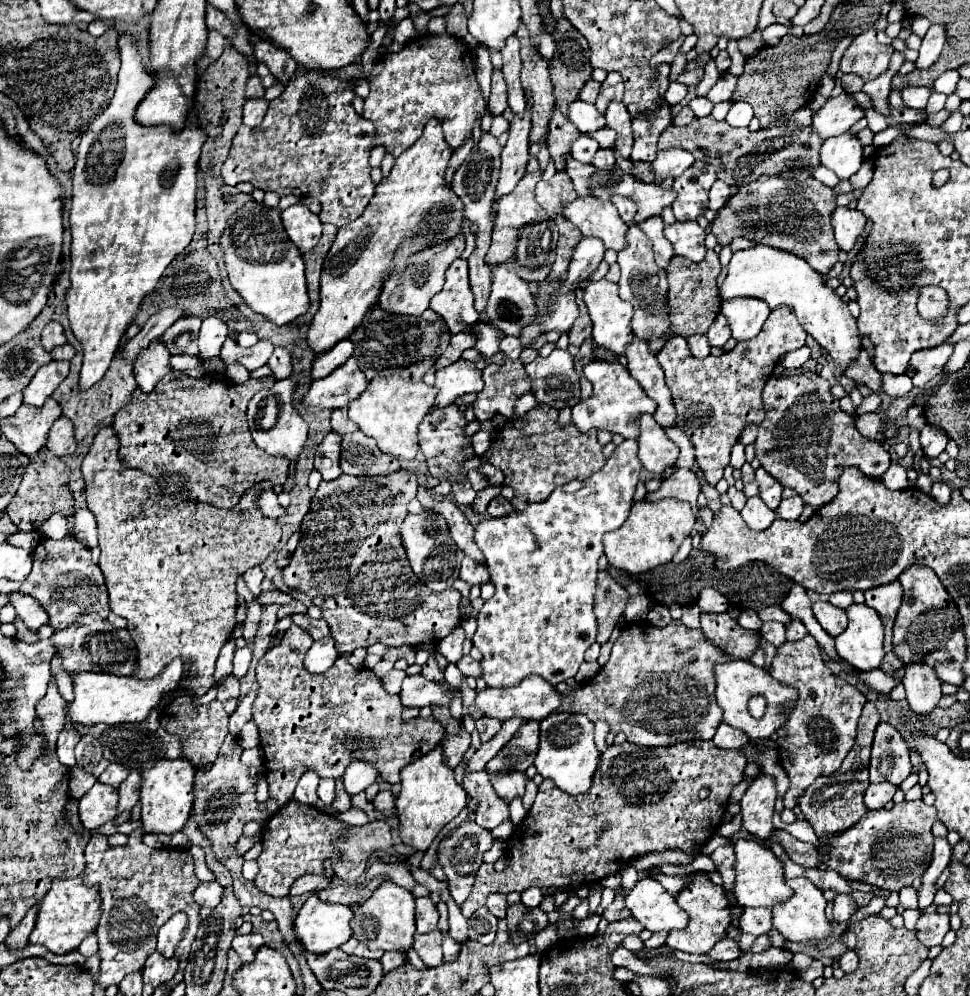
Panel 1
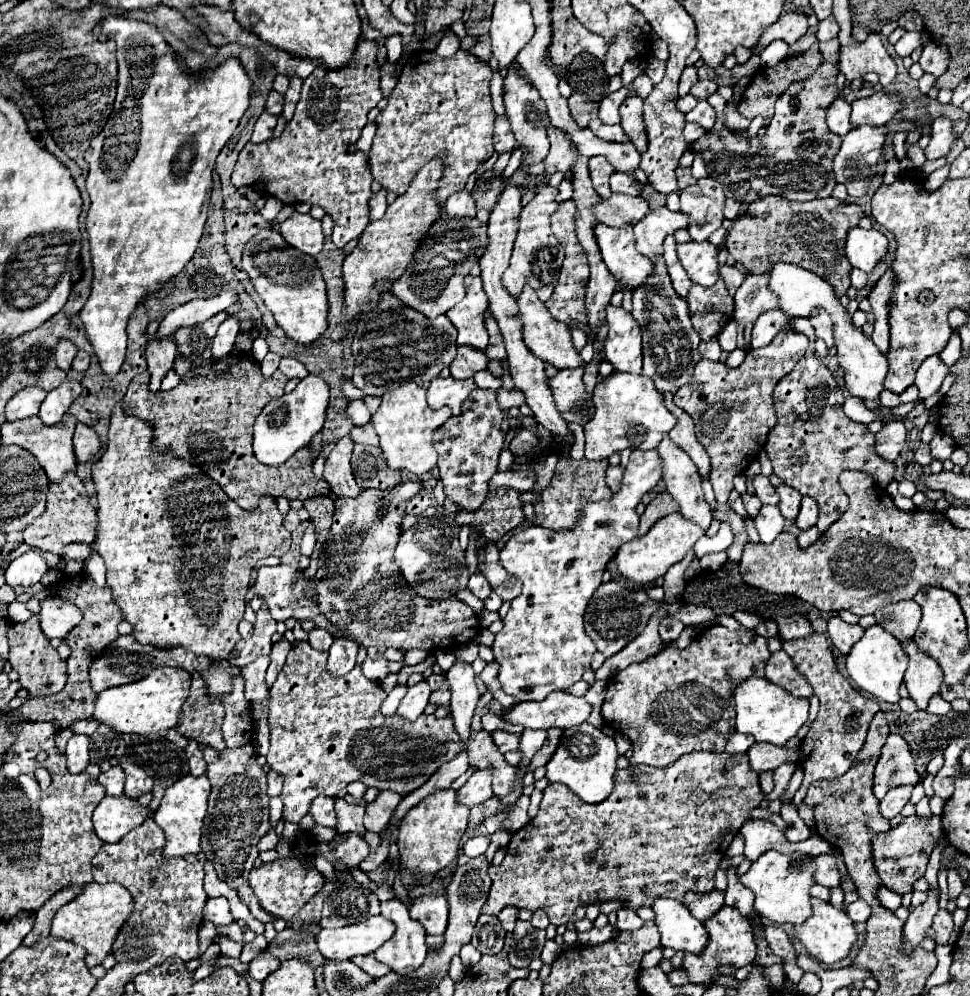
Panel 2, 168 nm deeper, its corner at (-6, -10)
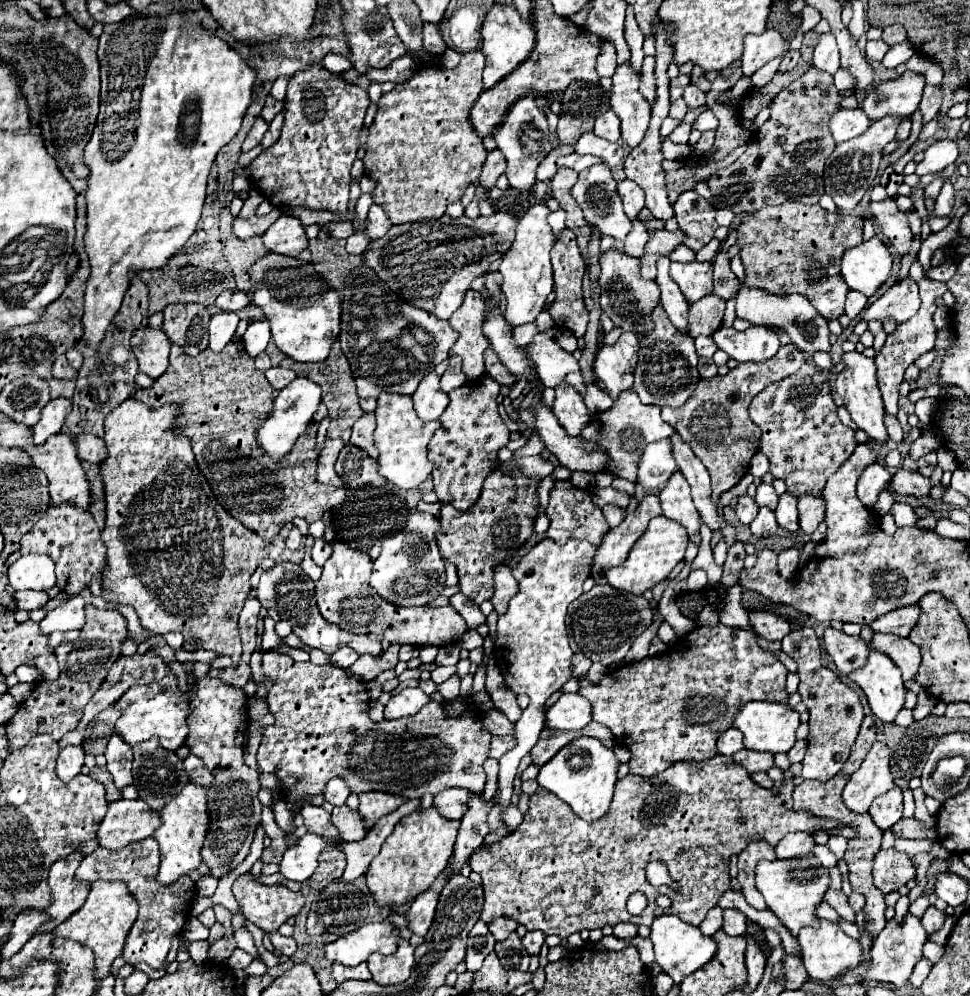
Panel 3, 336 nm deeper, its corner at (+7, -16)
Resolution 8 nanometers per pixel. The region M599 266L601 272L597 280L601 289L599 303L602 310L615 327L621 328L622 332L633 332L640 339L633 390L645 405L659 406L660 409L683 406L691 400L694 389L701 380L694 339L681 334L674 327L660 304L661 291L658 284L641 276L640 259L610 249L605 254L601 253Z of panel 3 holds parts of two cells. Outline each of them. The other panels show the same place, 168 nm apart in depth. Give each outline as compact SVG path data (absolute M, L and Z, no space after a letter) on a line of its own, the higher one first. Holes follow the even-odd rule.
M610 249L605 254L601 253L599 266L601 268L597 279L601 289L599 303L614 326L621 328L622 332L633 332L639 337L652 333L655 327L653 310L661 303L661 291L655 281L641 276L640 259Z
M661 304L653 310L654 330L649 335L639 337L640 350L638 364L634 371L636 391L642 404L679 408L691 400L701 376L698 371L698 360L694 339L683 335L672 324Z

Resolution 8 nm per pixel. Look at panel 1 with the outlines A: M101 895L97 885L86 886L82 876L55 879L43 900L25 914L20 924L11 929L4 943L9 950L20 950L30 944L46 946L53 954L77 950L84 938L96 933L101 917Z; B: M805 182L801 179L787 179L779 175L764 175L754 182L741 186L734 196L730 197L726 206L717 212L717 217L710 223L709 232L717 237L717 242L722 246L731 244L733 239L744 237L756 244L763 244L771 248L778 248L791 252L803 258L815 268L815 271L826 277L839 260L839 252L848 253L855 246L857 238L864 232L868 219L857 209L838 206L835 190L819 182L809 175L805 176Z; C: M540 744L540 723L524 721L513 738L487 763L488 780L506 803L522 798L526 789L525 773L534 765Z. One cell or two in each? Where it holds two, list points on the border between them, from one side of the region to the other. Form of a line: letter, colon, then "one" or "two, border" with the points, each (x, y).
A: two, border (38, 905), (36, 920), (29, 933), (29, 942)
B: two, border (838, 207), (831, 214), (831, 227), (834, 240), (840, 250)
C: two, border (488, 773), (515, 770), (523, 773)

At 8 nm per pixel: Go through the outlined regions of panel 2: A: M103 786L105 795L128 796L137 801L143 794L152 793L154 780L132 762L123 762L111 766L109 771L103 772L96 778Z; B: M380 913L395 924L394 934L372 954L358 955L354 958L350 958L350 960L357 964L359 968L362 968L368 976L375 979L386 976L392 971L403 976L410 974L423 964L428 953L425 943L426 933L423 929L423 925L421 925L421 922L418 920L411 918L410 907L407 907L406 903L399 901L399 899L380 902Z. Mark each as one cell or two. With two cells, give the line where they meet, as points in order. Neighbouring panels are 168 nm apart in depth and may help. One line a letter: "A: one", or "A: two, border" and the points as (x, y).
A: two, border (120, 765), (125, 775), (123, 784), (124, 794)
B: two, border (372, 953), (378, 961), (385, 963), (391, 971)

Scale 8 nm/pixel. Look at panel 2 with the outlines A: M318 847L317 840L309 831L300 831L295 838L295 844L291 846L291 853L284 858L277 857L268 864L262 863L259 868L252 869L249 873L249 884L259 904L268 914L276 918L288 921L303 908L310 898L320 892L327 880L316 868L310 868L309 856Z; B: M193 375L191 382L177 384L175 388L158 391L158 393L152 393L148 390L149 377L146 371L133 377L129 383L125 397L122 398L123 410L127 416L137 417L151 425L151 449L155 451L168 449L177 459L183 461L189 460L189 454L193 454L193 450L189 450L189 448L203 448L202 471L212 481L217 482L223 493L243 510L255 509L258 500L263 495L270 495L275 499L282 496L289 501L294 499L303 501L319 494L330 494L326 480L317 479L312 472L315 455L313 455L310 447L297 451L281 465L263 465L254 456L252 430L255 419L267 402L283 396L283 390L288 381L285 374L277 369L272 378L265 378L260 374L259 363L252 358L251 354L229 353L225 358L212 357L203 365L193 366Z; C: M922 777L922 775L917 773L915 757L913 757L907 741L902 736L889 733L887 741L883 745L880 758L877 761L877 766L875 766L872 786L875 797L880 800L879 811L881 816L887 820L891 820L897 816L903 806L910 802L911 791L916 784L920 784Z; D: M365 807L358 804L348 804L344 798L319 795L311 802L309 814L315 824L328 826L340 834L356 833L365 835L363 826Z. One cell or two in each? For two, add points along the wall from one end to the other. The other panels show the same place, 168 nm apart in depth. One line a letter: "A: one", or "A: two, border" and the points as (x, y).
A: one
B: one
C: two, border (912, 787), (910, 785), (892, 787), (880, 801)
D: two, border (334, 797), (334, 813), (334, 829)

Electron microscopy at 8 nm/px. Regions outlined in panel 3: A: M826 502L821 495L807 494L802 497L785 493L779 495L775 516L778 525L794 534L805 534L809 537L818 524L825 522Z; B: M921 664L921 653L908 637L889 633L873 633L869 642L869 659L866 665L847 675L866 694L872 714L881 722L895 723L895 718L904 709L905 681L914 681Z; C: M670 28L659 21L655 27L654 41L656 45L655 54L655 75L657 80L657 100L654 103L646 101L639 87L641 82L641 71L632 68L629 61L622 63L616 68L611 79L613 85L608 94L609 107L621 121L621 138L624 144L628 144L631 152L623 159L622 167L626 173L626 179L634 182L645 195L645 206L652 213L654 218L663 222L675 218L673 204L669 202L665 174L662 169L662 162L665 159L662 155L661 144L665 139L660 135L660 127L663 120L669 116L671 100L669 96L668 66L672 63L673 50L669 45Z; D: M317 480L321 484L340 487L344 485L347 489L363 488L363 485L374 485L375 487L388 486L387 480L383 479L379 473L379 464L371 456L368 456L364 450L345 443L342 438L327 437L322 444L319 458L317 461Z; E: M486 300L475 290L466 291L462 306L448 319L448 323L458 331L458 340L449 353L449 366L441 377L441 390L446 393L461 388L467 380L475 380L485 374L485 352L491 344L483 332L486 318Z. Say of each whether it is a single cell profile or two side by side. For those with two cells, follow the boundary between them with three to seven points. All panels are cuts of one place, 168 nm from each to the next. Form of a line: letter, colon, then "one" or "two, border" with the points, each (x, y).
A: two, border (799, 497), (796, 507), (798, 512), (798, 530), (800, 533)
B: two, border (869, 647), (873, 647), (883, 653), (898, 668), (904, 681)
C: two, border (651, 103), (651, 114), (647, 128), (641, 140), (632, 149)
D: two, border (345, 445), (334, 463), (334, 471), (343, 484)
E: two, border (449, 355), (455, 355), (460, 358), (462, 361), (461, 370), (467, 379)

